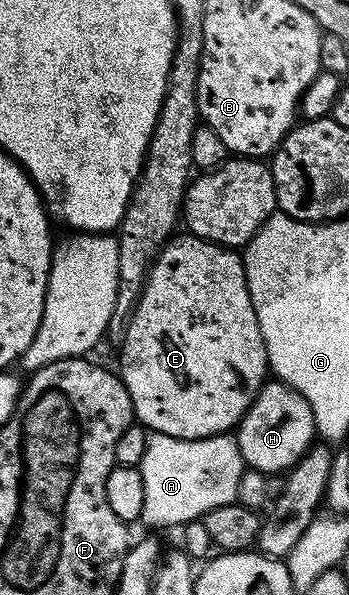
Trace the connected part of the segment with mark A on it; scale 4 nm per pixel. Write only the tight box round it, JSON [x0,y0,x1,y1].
[139,433,245,527]

